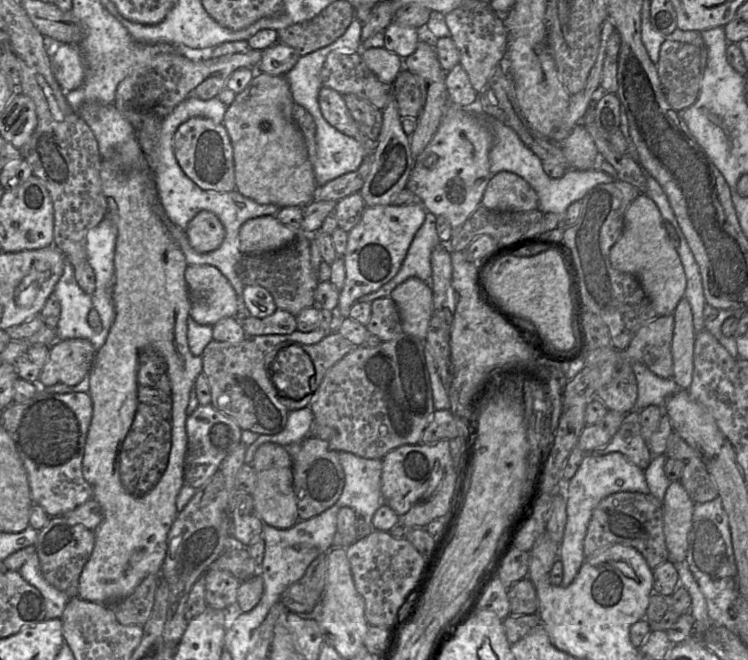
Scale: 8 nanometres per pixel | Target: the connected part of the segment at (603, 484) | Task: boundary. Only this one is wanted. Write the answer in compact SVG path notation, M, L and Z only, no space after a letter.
M612 452L603 456L586 455L583 458L575 475L569 482L563 483L567 501L567 518L558 558L563 564L561 587L567 587L574 581L585 561L584 539L593 512L599 503L609 495L619 492L651 493L657 499L663 501L671 483L664 472L667 459L666 454L654 455L649 466L643 470L620 452Z

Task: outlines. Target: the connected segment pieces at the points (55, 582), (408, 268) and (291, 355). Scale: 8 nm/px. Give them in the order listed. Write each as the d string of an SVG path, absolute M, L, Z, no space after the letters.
M63 516L50 517L47 524L38 532L36 553L44 579L69 597L77 596L81 571L94 548L94 531L81 524L71 524Z
M426 212L425 221L415 234L397 274L378 290L360 297L357 302L372 302L388 297L405 280L416 277L432 289L431 254L442 243L436 231L436 216Z
M297 345L280 349L272 364L269 378L278 399L301 400L310 392L315 368L310 356Z

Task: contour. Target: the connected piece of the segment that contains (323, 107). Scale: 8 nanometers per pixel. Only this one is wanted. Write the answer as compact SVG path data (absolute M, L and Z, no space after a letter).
M323 86L319 91L318 103L323 117L330 125L343 134L361 142L367 147L367 154L374 151L375 144L360 132L342 94Z

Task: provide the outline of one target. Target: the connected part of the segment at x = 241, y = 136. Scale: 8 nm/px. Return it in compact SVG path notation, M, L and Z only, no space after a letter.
M256 71L249 85L227 106L223 126L233 150L235 189L257 203L304 207L318 187L304 138L292 119L294 104L285 76Z

